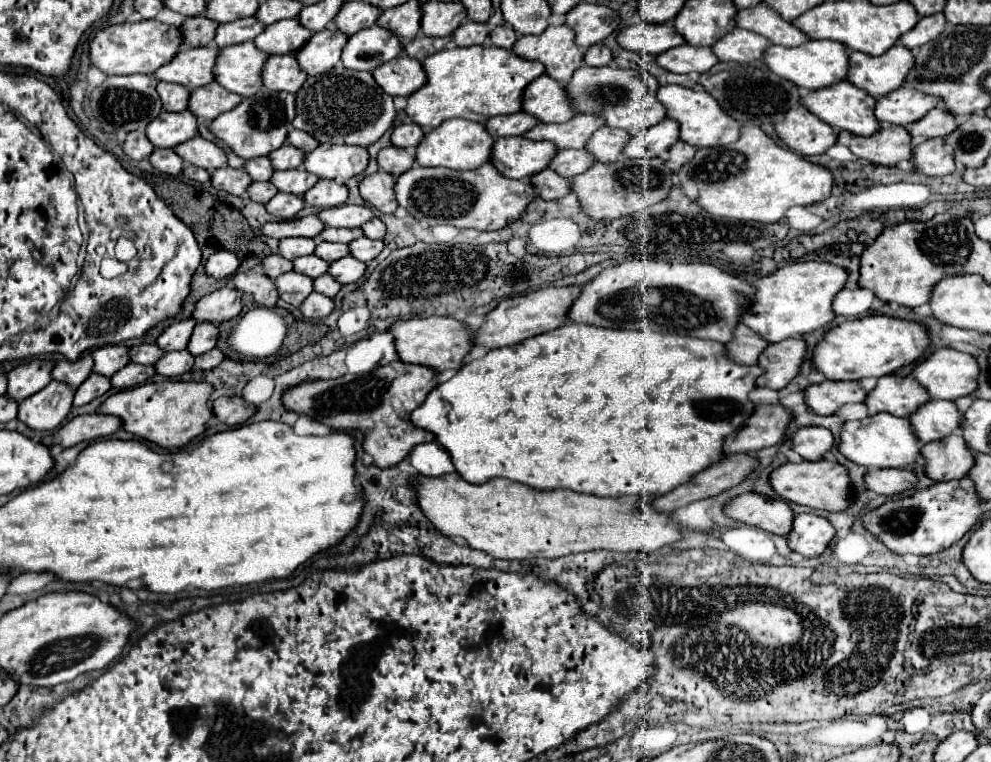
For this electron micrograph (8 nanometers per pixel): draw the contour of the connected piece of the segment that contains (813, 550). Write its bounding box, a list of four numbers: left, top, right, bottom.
[787,513,835,557]

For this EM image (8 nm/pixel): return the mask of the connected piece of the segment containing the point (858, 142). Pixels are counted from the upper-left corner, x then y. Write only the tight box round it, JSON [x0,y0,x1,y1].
[837,127,911,165]

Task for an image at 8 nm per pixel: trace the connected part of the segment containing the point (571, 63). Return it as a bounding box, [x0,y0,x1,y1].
[511,25,583,83]

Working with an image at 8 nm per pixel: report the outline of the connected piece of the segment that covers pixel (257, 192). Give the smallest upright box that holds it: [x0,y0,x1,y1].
[247,181,277,205]

